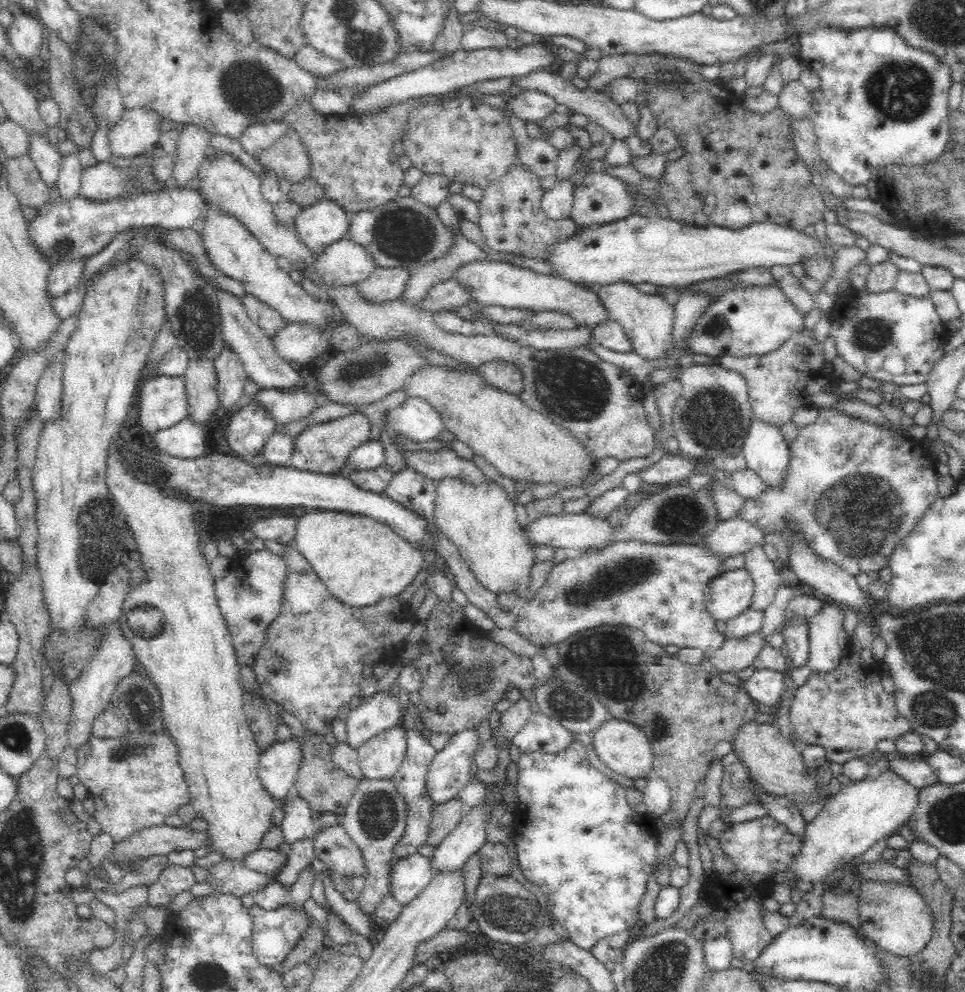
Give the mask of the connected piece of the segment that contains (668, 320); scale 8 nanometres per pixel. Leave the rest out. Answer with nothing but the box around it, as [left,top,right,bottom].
[595,282,673,359]

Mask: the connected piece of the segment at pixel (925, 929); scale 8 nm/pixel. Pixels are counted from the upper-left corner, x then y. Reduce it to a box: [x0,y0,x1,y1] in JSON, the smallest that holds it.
[858,882,934,958]

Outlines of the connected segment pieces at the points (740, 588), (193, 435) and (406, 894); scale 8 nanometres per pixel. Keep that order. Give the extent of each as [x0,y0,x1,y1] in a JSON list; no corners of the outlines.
[[704,568,754,622],[152,417,206,458],[389,853,434,905]]

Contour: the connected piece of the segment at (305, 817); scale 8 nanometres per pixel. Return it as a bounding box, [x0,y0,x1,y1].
[278,793,317,845]

